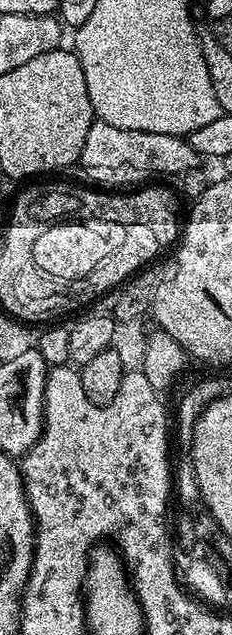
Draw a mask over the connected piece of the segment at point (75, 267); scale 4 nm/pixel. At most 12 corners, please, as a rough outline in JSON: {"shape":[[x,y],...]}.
{"shape":[[107,220],[48,226],[33,259],[71,284],[102,263],[127,236]]}

